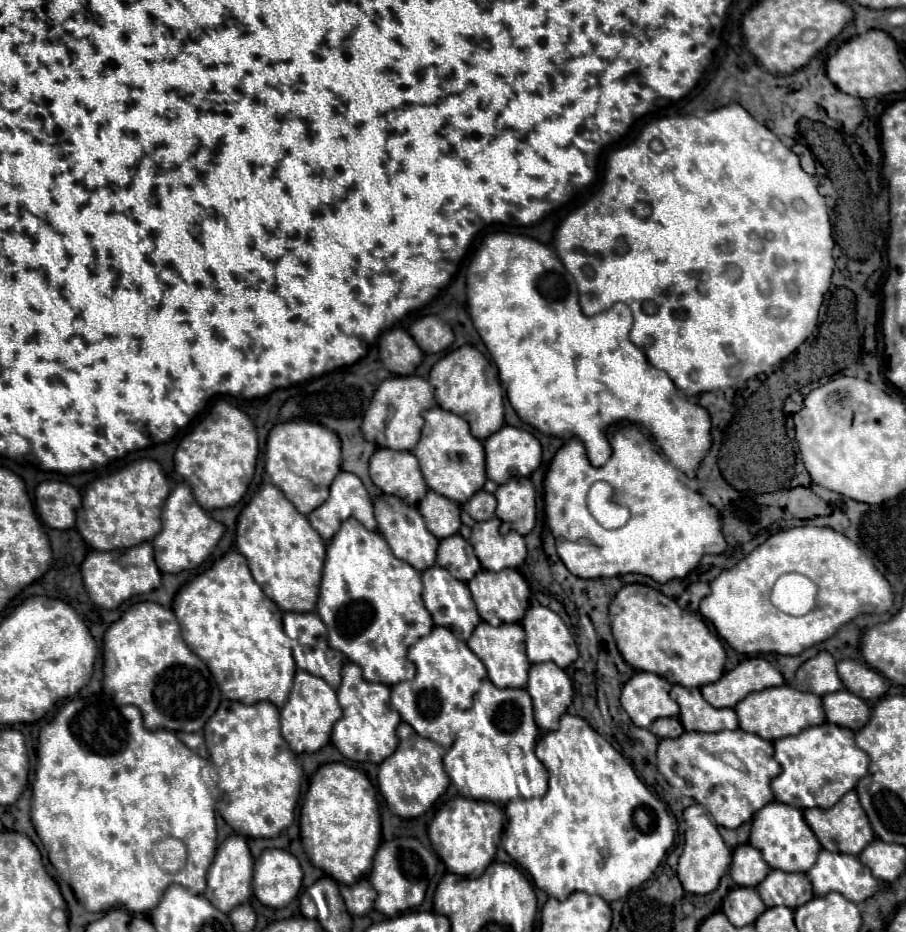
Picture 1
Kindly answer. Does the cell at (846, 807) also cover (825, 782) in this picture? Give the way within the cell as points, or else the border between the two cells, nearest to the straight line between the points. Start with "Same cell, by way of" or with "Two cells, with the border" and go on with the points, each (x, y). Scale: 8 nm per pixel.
Two cells, with the border (803, 810), (814, 807), (829, 809), (830, 807), (833, 807), (844, 795), (846, 795), (846, 793), (855, 790)

